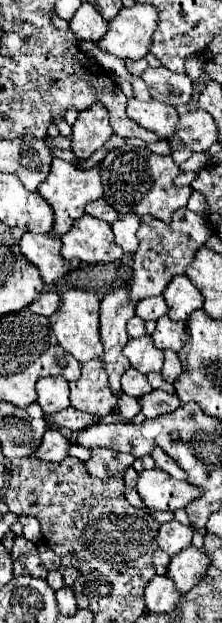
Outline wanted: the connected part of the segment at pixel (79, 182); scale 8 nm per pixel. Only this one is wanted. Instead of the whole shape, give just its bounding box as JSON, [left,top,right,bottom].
[38,158,102,236]

